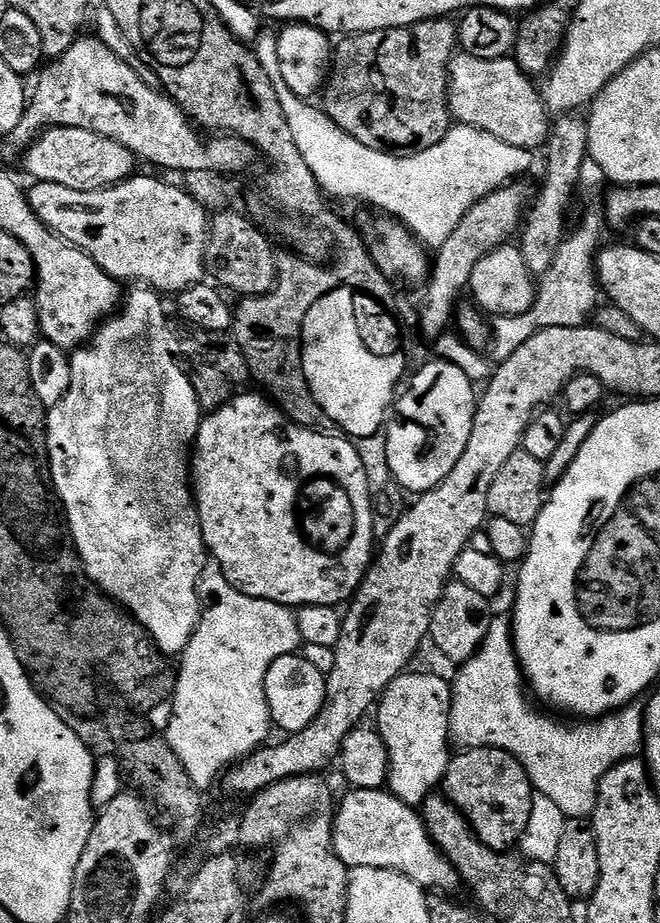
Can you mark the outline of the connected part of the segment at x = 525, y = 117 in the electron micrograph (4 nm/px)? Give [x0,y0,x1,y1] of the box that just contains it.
[448,54,550,150]

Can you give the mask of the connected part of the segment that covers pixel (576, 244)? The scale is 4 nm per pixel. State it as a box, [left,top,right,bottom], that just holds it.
[490,203,606,362]

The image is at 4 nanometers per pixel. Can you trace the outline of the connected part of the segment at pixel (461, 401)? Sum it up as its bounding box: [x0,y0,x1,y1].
[386,359,478,494]

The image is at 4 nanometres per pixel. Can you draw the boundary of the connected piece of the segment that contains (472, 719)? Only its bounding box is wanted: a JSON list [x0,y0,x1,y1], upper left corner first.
[450,618,644,820]

